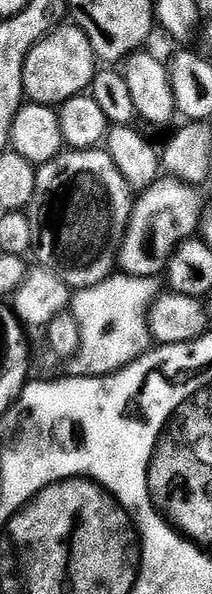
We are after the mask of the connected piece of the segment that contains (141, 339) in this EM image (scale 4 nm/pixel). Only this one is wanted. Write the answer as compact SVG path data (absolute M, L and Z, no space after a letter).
M116 278L98 282L89 288L79 289L71 297L70 311L78 318L78 334L80 345L76 355L67 361L68 372L73 376L109 376L114 371L113 365L104 364L104 360L116 360L124 356L128 360L136 360L149 351L153 343L148 332L147 315L132 312L124 320L124 292Z

